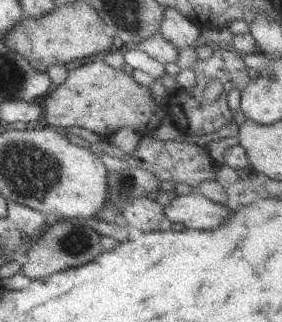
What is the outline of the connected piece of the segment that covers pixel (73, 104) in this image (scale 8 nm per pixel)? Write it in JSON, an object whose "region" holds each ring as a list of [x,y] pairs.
{"region":[[[90,61],[68,71],[64,82],[53,85],[39,102],[43,108],[41,123],[48,127],[78,126],[102,137],[115,134],[123,127],[143,135],[156,129],[168,114],[166,107],[154,102],[150,86],[136,83],[122,69],[115,69],[103,61]]]}

